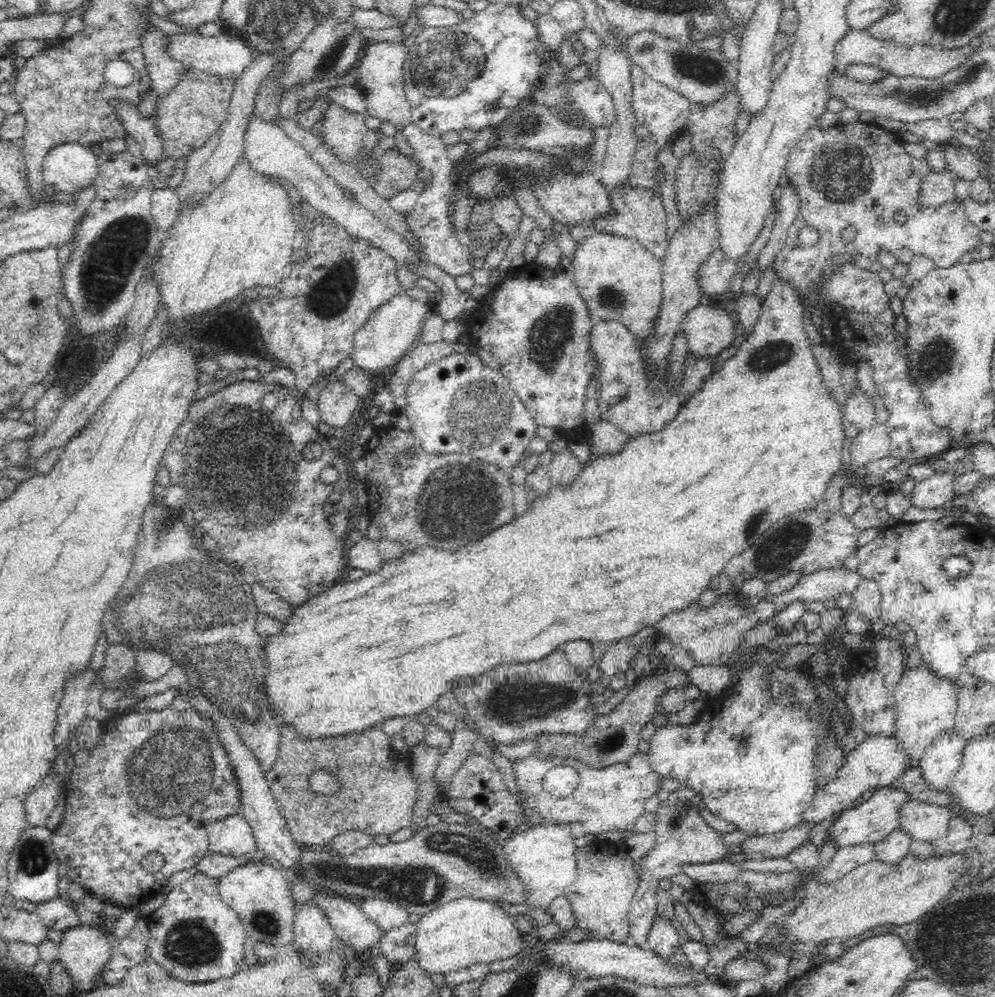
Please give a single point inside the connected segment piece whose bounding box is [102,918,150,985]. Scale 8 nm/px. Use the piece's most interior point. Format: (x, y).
(126, 953)

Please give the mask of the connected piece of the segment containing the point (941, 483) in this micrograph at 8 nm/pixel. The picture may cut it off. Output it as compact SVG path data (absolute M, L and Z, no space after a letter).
M952 467L947 472L936 473L928 479L918 481L913 488L910 506L920 509L938 509L951 506L955 498L954 480L957 473Z

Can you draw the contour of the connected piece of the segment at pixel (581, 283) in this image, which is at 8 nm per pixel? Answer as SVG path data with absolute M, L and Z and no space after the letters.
M592 231L582 244L576 244L576 253L569 264L569 269L583 302L586 302L591 318L596 322L602 320L621 322L633 335L641 339L654 334L654 322L663 300L663 260L651 254L635 239Z

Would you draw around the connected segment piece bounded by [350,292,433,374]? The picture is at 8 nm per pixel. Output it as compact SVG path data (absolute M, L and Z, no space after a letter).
M403 292L394 296L386 305L382 305L354 335L350 357L356 368L373 374L388 366L396 366L401 358L415 347L422 323L431 309L433 303L410 298Z

